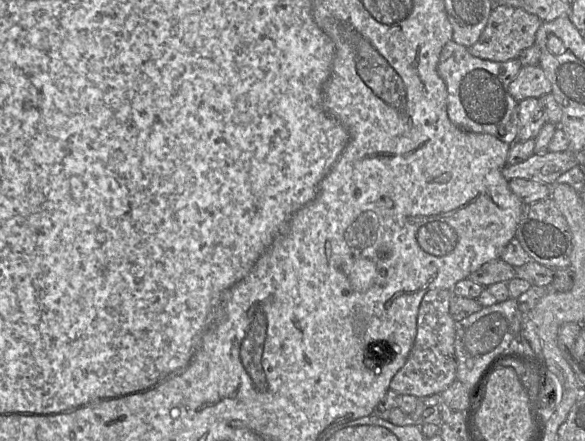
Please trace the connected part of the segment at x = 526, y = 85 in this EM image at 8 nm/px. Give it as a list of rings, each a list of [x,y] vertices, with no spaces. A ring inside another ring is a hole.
[[[539,65],[522,66],[509,85],[510,95],[518,102],[526,98],[539,98],[551,92],[551,83]]]

